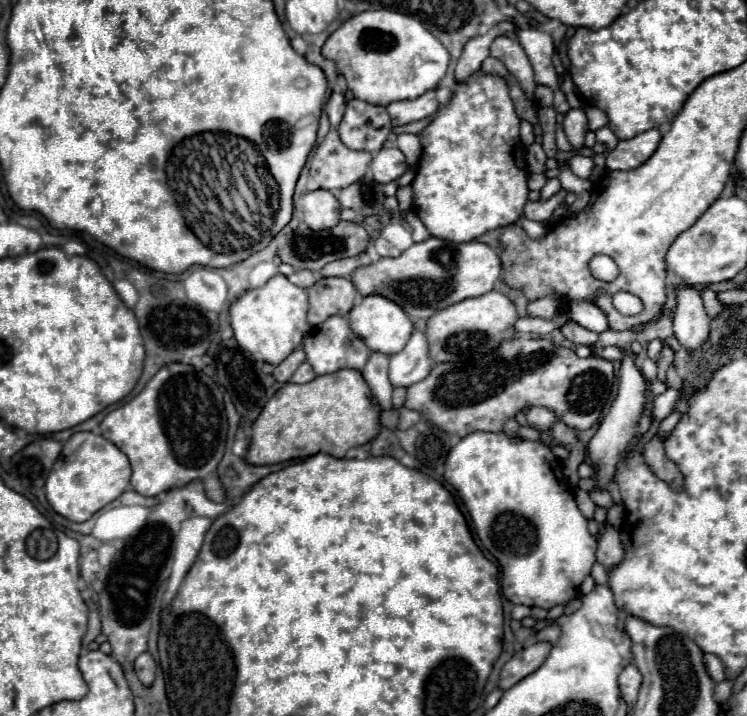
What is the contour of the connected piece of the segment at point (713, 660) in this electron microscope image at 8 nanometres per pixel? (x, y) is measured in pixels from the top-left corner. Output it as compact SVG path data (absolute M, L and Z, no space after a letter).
M704 654L704 664L706 664L706 672L708 676L712 676L712 680L718 684L724 680L724 666L720 662L718 656L714 654Z

